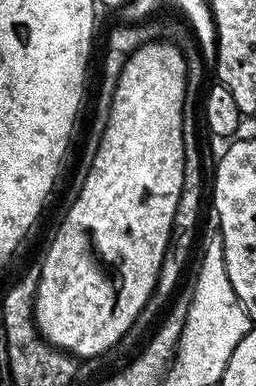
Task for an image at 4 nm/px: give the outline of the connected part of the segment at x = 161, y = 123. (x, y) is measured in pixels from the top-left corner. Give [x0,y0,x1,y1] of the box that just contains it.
[32,41,188,360]

